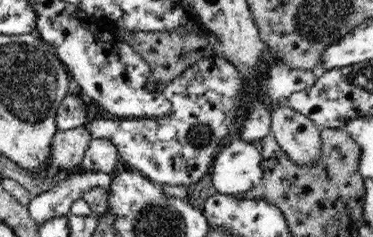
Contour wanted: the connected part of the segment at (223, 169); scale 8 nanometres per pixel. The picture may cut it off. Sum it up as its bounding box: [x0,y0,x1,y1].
[212,140,263,195]

